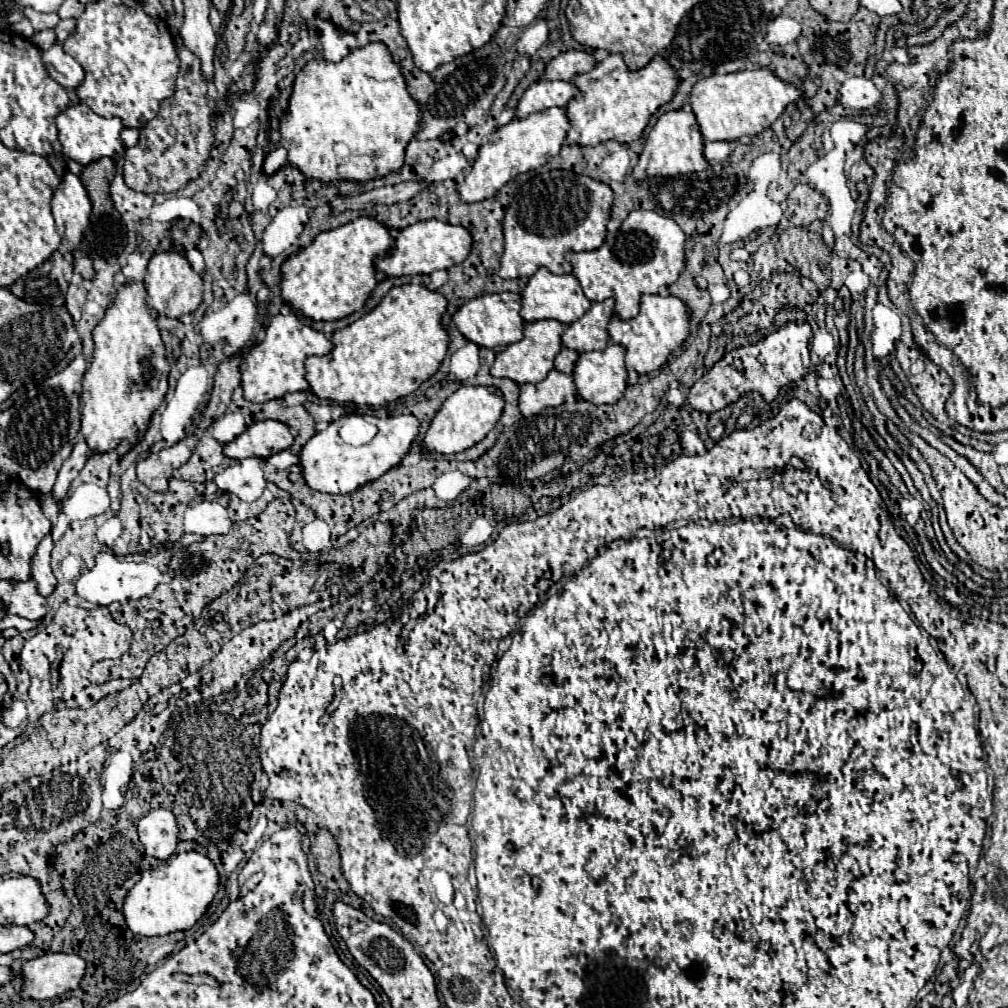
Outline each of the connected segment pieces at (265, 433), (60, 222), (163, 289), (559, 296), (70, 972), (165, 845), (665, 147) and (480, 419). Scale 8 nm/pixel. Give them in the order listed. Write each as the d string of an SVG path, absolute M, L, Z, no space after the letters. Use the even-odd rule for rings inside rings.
M266 419L260 423L250 425L242 435L238 435L234 441L226 443L224 453L232 459L244 459L244 457L272 457L292 445L294 437L288 429L288 425Z
M66 173L60 187L56 189L52 201L52 215L56 219L56 229L62 237L62 245L72 253L76 251L82 235L90 223L92 203L80 177L74 173Z
M156 253L152 255L146 277L144 277L146 289L148 289L148 301L158 313L164 313L168 317L182 317L198 309L202 303L202 277L190 267L188 259L180 253Z
M540 267L528 281L522 291L522 319L524 321L538 321L538 319L556 319L566 325L578 321L582 313L590 309L592 301L582 293L582 287L574 275L554 275L546 267Z
M48 953L24 963L22 997L52 999L78 989L86 961L74 953Z
M156 809L138 821L140 843L146 847L146 855L156 859L168 859L176 851L178 825L170 809Z
M668 111L658 117L656 125L650 129L646 137L644 151L640 153L638 165L634 167L634 177L646 179L646 177L674 177L674 175L684 175L684 173L698 173L708 167L708 161L704 157L704 139L700 133L700 127L696 123L696 115L692 111Z
M462 385L442 403L440 411L432 419L430 429L424 437L424 449L440 455L450 455L470 449L472 445L480 443L488 435L488 431L498 423L502 409L504 409L504 397L496 387Z

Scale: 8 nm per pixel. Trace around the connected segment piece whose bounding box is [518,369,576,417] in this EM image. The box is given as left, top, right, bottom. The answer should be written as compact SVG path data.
M552 369L544 381L520 385L520 413L530 417L538 415L546 407L558 407L574 391L576 387L572 375Z

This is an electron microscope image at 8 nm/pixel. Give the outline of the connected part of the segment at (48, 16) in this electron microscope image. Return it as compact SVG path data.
M24 9L24 13L26 13L26 17L30 19L30 23L32 23L32 27L36 29L36 31L42 31L42 29L54 29L56 27L56 23L60 21L60 17L56 15L56 13L38 13L38 11L34 11L34 9Z

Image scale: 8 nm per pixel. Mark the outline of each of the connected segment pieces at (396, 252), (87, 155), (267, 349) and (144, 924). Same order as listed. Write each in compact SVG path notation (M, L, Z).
M426 219L402 229L400 235L396 237L394 247L386 255L376 259L376 269L386 273L388 277L422 275L422 273L428 275L436 269L450 269L452 265L462 263L470 255L472 245L474 239L466 227L450 225L438 219Z
M70 105L66 111L62 111L56 117L56 129L58 129L58 141L62 143L62 151L68 159L74 159L80 165L94 163L102 157L114 157L116 153L124 151L120 131L124 129L122 121L118 117L100 117L96 115L88 105Z
M278 313L266 327L266 339L258 343L242 361L242 389L244 397L252 403L266 403L280 399L286 393L306 391L304 361L308 355L326 355L332 351L332 341L322 333L300 321L294 313Z
M198 851L176 853L168 859L168 863L144 871L140 883L136 883L134 889L130 889L124 905L126 925L134 933L144 937L186 931L206 913L208 905L212 903L218 891L218 883L218 869L206 855Z

